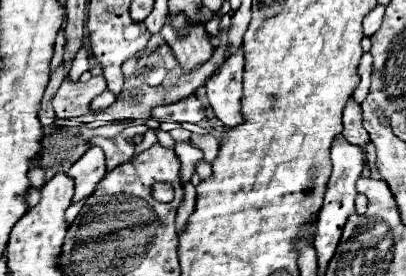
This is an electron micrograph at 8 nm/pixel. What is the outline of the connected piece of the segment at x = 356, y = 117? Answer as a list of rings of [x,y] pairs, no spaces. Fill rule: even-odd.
[[[350,98],[346,108],[344,108],[344,130],[342,130],[342,134],[348,142],[358,144],[358,146],[366,146],[370,142],[368,132],[362,126],[362,106],[354,98]]]

